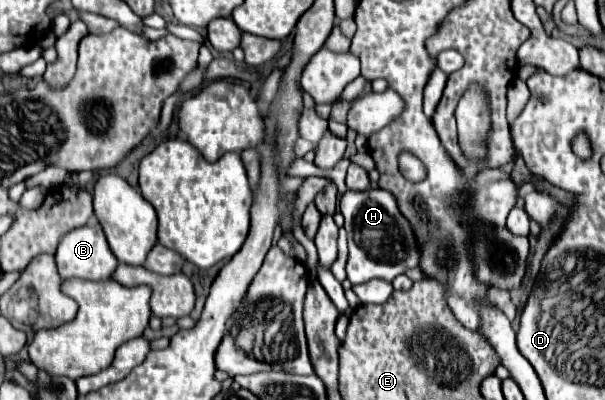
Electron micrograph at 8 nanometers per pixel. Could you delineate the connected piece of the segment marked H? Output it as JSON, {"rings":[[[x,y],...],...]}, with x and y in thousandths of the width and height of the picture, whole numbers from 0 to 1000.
{"rings":[[[605,475],[605,480],[572,480],[562,495],[562,530],[569,540],[569,570],[575,580],[575,660],[572,660],[572,685],[582,710],[598,710],[615,695],[631,695],[648,705],[658,685],[668,685],[671,670],[688,670],[691,665],[691,615],[684,605],[684,580],[678,575],[678,555],[664,545],[655,500],[645,480],[638,475]]]}

